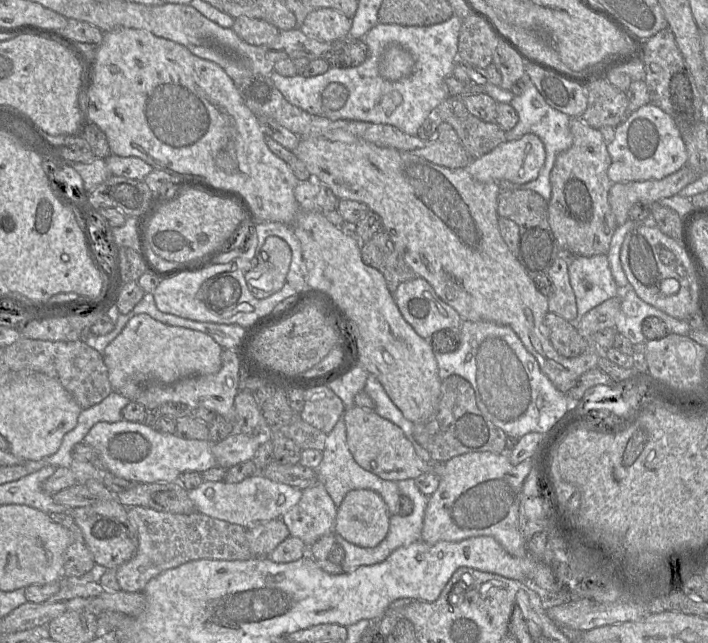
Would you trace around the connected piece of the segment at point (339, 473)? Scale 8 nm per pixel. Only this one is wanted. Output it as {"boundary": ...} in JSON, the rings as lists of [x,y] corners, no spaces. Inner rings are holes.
{"boundary":[[[343,416],[339,418],[332,431],[327,435],[323,458],[317,469],[319,481],[337,507],[342,503],[345,495],[351,490],[369,489],[378,493],[385,501],[389,514],[398,515],[400,512],[400,492],[395,481],[384,480],[377,475],[363,469],[354,460],[346,439],[346,425]]]}

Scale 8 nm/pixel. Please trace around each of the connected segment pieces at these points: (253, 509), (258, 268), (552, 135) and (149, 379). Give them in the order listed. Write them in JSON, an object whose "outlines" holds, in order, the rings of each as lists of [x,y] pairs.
{"outlines":[[[[255,474],[238,483],[204,481],[197,488],[188,491],[196,511],[210,517],[241,525],[245,528],[281,518],[300,500],[302,490],[275,482],[261,474]]],[[[277,236],[266,238],[262,248],[256,251],[257,265],[246,272],[245,280],[251,294],[257,299],[271,296],[282,289],[285,284],[286,276],[290,268],[292,252],[286,241]]],[[[524,74],[521,79],[523,80],[523,82],[525,82],[525,90],[519,96],[514,96],[510,90],[504,90],[500,88],[500,86],[494,86],[490,83],[487,83],[483,86],[482,93],[487,94],[497,103],[509,103],[517,112],[519,118],[518,122],[511,130],[506,131],[506,141],[517,140],[528,133],[537,135],[544,144],[546,153],[545,162],[538,174],[538,177],[535,180],[524,184],[499,183],[499,185],[500,189],[502,190],[533,190],[540,194],[547,202],[549,202],[551,198],[550,173],[554,166],[556,156],[560,152],[569,149],[573,144],[573,136],[569,128],[571,117],[549,106],[528,75]]],[[[142,313],[127,322],[102,356],[112,391],[120,394],[120,389],[127,384],[172,384],[191,376],[215,374],[222,366],[222,350],[211,336],[203,332],[167,325]]]]}

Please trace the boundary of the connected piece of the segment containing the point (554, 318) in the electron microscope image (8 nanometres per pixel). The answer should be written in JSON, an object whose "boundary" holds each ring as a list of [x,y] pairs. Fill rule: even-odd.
{"boundary":[[[548,312],[544,323],[549,330],[549,339],[555,350],[562,356],[580,356],[587,349],[587,341],[578,333],[575,324],[561,316]]]}

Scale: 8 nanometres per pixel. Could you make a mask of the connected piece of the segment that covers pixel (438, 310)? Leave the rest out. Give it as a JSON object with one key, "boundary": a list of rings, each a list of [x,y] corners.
{"boundary":[[[416,277],[400,283],[394,293],[395,302],[404,317],[415,332],[422,338],[429,340],[439,330],[460,330],[462,319],[457,311],[440,299],[432,286],[423,278]]]}

